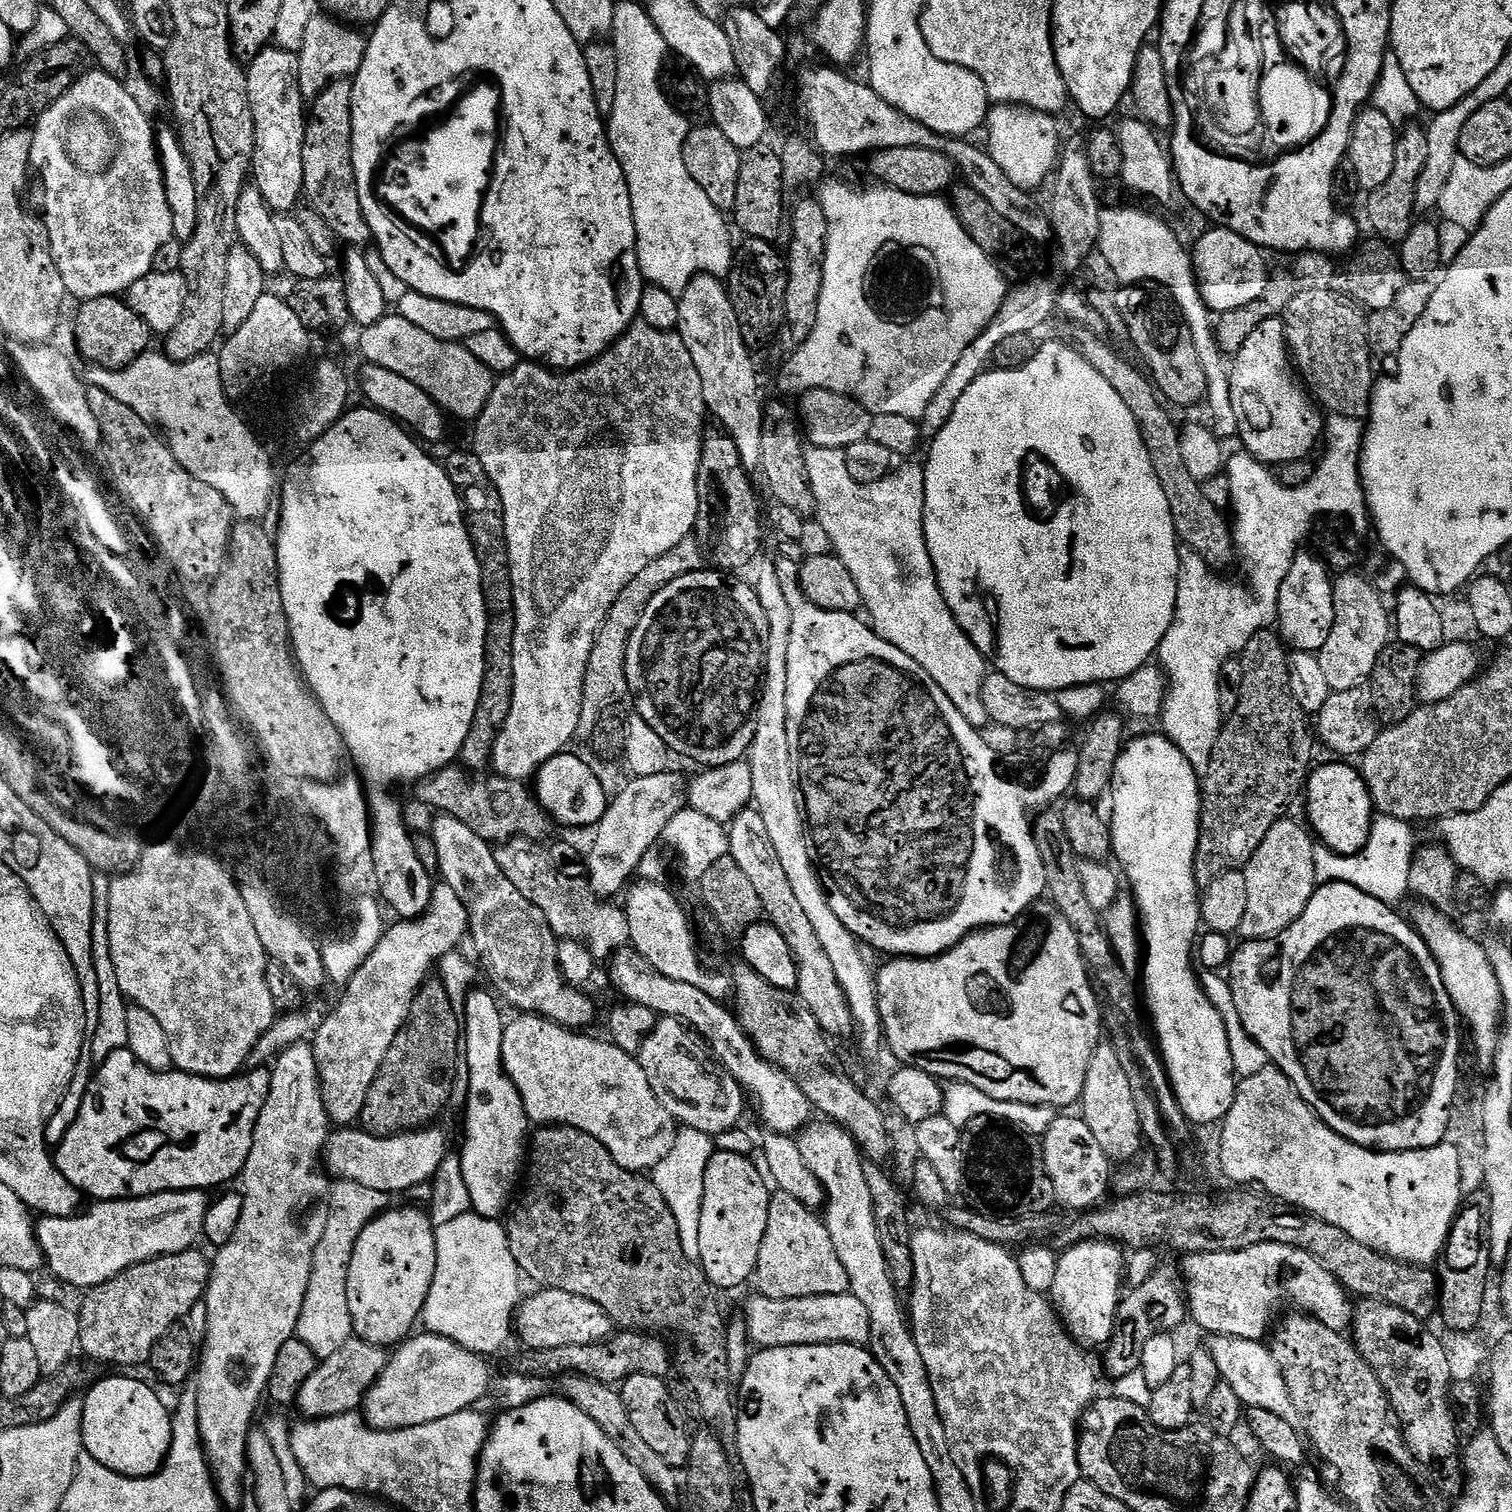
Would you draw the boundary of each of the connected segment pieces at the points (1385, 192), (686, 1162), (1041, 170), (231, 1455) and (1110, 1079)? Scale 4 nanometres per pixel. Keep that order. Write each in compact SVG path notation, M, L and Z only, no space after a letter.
M1414 124L1403 127L1401 129L1399 138L1395 146L1395 164L1391 172L1390 178L1375 191L1367 195L1367 202L1363 206L1360 214L1356 216L1357 231L1361 235L1368 235L1365 237L1380 241L1380 242L1395 242L1403 241L1404 237L1408 235L1409 229L1414 223L1415 205L1414 205L1414 189L1419 176L1426 166L1428 160L1428 142L1423 127L1416 128Z
M681 1127L679 1131L676 1141L672 1144L672 1149L669 1152L667 1149L657 1159L656 1167L651 1169L650 1179L653 1184L658 1186L662 1198L666 1198L666 1202L674 1214L674 1222L678 1222L678 1238L684 1256L699 1263L701 1250L699 1249L698 1235L701 1230L702 1190L704 1189L706 1166L714 1151L714 1145L712 1145L714 1140L702 1130Z
M993 105L986 118L986 151L1019 188L1036 190L1051 174L1061 156L1062 137L1057 117L1022 109L1017 105Z
M298 1043L289 1046L284 1052L277 1056L271 1065L272 1081L266 1102L260 1111L260 1117L256 1120L254 1138L250 1146L250 1158L246 1158L246 1166L242 1173L244 1188L242 1187L242 1218L238 1218L238 1230L234 1230L234 1238L230 1242L219 1245L220 1252L210 1264L210 1275L208 1277L208 1290L206 1293L206 1303L208 1306L208 1329L204 1331L204 1343L198 1352L198 1367L194 1372L194 1391L196 1393L196 1405L198 1406L198 1430L200 1431L200 1444L204 1447L204 1456L208 1459L208 1466L212 1470L212 1478L217 1492L220 1493L220 1502L225 1509L239 1509L245 1503L244 1497L244 1474L246 1478L245 1452L247 1450L248 1432L254 1428L252 1415L256 1412L256 1407L260 1404L260 1399L265 1399L270 1374L274 1370L274 1361L278 1359L278 1350L286 1346L286 1342L296 1335L298 1318L302 1314L302 1306L306 1302L306 1294L310 1286L310 1270L314 1262L314 1250L318 1242L322 1240L322 1234L326 1230L328 1221L328 1193L330 1191L330 1180L322 1171L322 1151L324 1141L328 1139L330 1131L330 1121L322 1102L320 1093L320 1082L318 1066L315 1065L314 1054L311 1043Z
M1097 1043L1086 1066L1084 1089L1078 1101L1078 1108L1081 1108L1079 1111L1086 1126L1090 1126L1092 1141L1098 1142L1099 1151L1105 1157L1113 1156L1114 1159L1120 1160L1135 1148L1136 1139L1141 1139L1141 1126L1134 1098L1131 1097L1130 1081L1119 1062L1120 1052L1104 1043Z

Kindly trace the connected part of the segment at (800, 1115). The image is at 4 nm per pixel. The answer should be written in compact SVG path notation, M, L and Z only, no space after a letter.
M631 946L618 947L611 957L610 964L612 964L612 984L624 995L621 997L625 1001L641 1004L657 1017L674 1016L678 1020L683 1020L697 1036L706 1041L717 1065L727 1075L729 1072L748 1091L748 1096L752 1099L761 1122L768 1127L769 1133L796 1134L805 1122L813 1119L814 1109L806 1094L802 1094L799 1086L784 1071L760 1055L740 1027L740 1021L729 1009L727 1012L719 1004L721 1001L717 997L708 996L702 990L698 990L698 986L683 984L658 974Z

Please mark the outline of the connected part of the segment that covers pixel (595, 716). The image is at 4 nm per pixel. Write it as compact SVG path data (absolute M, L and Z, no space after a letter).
M661 557L647 563L638 575L629 580L617 601L608 610L608 615L597 633L589 670L584 679L584 705L580 708L581 733L591 733L597 721L609 711L607 708L618 703L623 696L629 695L625 674L625 650L650 598L671 579L674 569L666 561L668 560L665 557Z

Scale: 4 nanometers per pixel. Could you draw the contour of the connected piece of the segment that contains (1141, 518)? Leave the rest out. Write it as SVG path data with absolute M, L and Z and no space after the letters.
M1067 343L1044 344L1021 368L1008 368L1005 372L988 372L985 376L978 377L957 398L956 405L953 406L952 413L948 416L948 421L941 426L940 433L933 438L932 449L928 452L928 461L922 464L922 475L924 477L924 541L932 559L932 570L936 574L936 584L940 587L940 596L944 599L944 605L952 612L958 626L967 634L972 645L978 649L981 657L990 664L992 660L991 667L995 671L1000 672L1006 678L1010 678L1010 682L1018 682L1018 686L1026 686L1039 692L1055 694L1062 688L1078 687L1080 684L1100 684L1105 682L1104 680L1117 682L1124 676L1128 676L1132 671L1138 670L1139 667L1147 665L1157 655L1157 648L1167 633L1175 614L1176 580L1182 565L1182 559L1176 553L1178 537L1174 530L1174 518L1170 514L1166 494L1154 474L1154 466L1150 462L1150 454L1142 442L1142 434L1138 430L1134 414L1130 414L1126 402L1122 402L1122 398L1118 398L1114 386L1110 386L1110 382L1106 382L1106 378L1102 378Z

